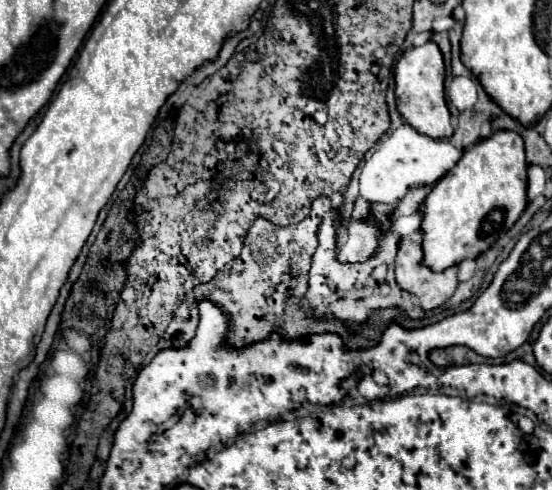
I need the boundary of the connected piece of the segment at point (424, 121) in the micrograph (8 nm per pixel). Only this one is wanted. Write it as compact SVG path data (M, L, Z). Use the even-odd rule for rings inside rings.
M433 41L407 49L395 65L397 109L413 129L417 129L419 133L423 133L431 139L443 139L443 137L453 135L451 113L449 113L449 107L445 101L443 81L445 81L443 55L441 55L441 49Z

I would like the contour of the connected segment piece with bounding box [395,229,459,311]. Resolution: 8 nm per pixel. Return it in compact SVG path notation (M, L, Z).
M417 229L415 233L407 235L401 239L399 243L399 251L397 251L397 261L395 261L395 277L397 277L397 283L409 291L409 293L415 293L421 297L421 307L425 311L429 309L435 309L439 305L443 305L457 289L457 271L459 271L459 265L453 265L441 273L433 273L429 267L423 265L423 251L421 251L421 243L423 243L423 231Z

